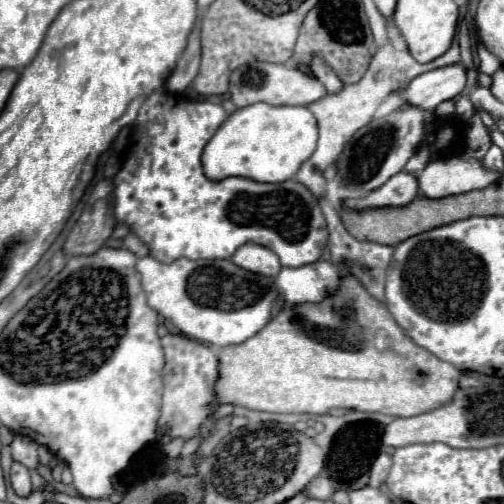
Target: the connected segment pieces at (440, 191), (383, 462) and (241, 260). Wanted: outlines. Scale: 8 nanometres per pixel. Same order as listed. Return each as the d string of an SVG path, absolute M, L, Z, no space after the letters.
M457 154L429 162L417 178L419 192L429 200L437 200L471 190L483 190L499 176L501 174L485 170L479 160L469 158L467 154Z
M381 452L381 454L377 456L377 460L373 462L373 466L371 466L369 486L379 488L379 486L385 482L385 478L387 478L387 474L389 474L389 468L391 468L391 456L389 456L389 452Z
M247 242L243 244L231 258L239 268L245 268L249 272L257 272L261 276L269 276L269 278L275 278L277 272L281 270L281 262L277 258L275 252L259 246L259 244L253 244L253 242Z

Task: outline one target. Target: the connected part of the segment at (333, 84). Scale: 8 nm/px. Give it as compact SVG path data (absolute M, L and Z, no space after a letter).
M313 58L313 62L311 62L311 70L313 70L313 74L317 76L317 80L321 80L321 84L325 86L325 90L329 92L329 94L337 94L337 92L341 92L341 88L343 88L343 82L337 78L337 74L321 60L321 58Z

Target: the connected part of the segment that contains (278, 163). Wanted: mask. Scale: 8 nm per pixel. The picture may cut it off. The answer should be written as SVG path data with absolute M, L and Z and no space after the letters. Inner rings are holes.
M251 104L233 112L203 150L203 172L211 180L245 176L257 182L291 180L299 166L315 152L317 122L307 106Z

